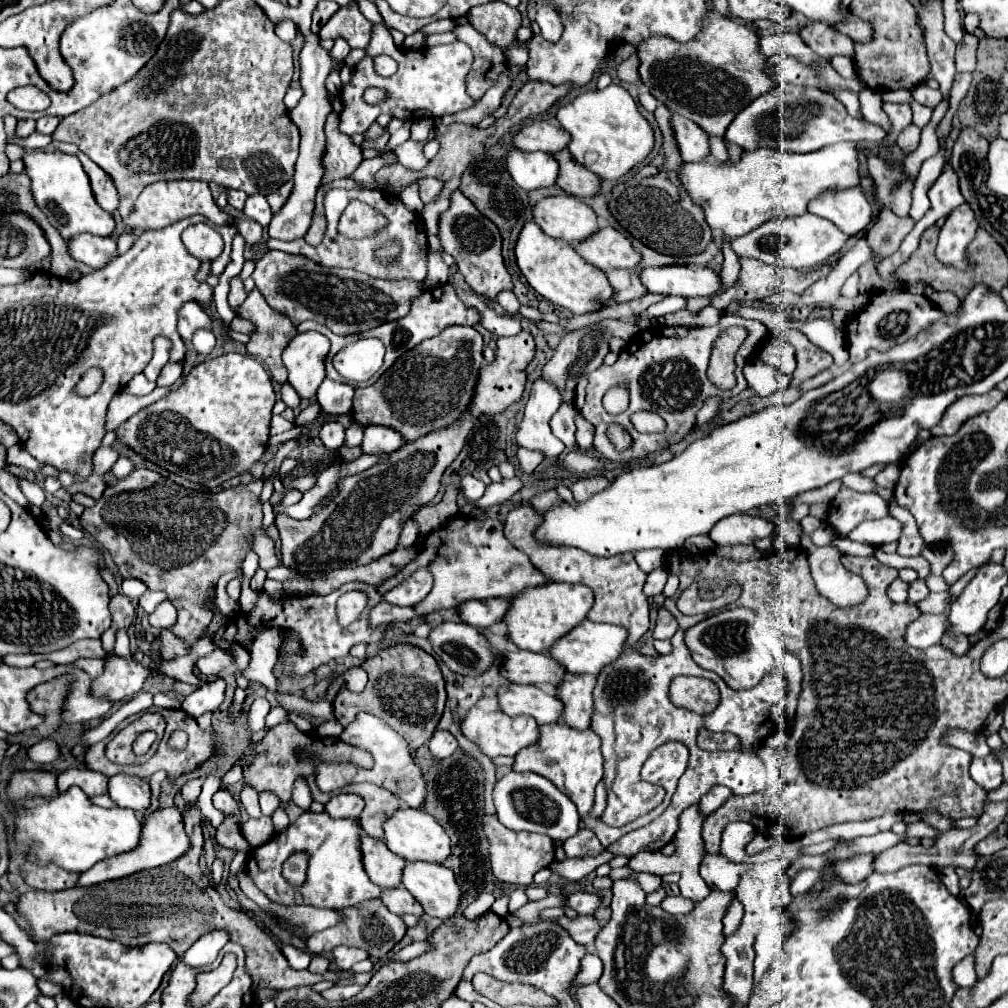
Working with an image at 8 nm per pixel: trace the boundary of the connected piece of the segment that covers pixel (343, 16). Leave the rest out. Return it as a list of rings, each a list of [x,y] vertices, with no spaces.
[[[356,4],[340,8],[320,30],[320,38],[344,38],[350,48],[366,48],[372,22],[366,20]]]

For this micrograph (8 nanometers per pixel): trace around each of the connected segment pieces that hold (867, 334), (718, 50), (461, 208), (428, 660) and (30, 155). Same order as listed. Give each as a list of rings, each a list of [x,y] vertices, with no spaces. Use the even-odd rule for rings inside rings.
[[[910,292],[900,294],[874,294],[870,304],[866,304],[862,310],[850,316],[846,324],[848,334],[848,350],[850,350],[850,362],[856,364],[868,356],[870,350],[886,352],[910,338],[916,338],[920,332],[924,332],[928,326],[936,324],[940,318],[944,318],[944,312],[936,308],[928,298],[914,296]]]
[[[710,10],[706,14],[706,18],[702,20],[702,30],[700,34],[696,34],[694,40],[678,42],[668,36],[650,36],[648,40],[636,46],[636,54],[640,58],[640,68],[638,68],[640,80],[650,88],[650,94],[660,102],[664,102],[670,112],[682,114],[692,122],[696,122],[710,136],[724,136],[728,124],[742,108],[746,108],[758,96],[778,86],[776,78],[772,78],[766,72],[772,66],[766,62],[766,56],[760,52],[758,34],[748,26],[738,24],[716,10]]]
[[[458,190],[450,196],[450,208],[444,214],[440,214],[438,238],[444,252],[448,252],[456,260],[456,266],[462,272],[466,284],[476,294],[496,298],[502,290],[512,290],[512,280],[504,268],[504,260],[500,254],[502,238],[498,228],[488,218],[480,216],[474,204]]]
[[[400,644],[380,650],[376,656],[370,656],[362,664],[362,668],[368,672],[368,684],[360,694],[342,690],[336,696],[336,720],[340,724],[350,724],[358,712],[368,712],[390,724],[390,728],[394,728],[408,742],[408,748],[412,752],[428,744],[428,740],[436,732],[446,702],[444,680],[436,660],[416,646]]]
[[[34,150],[34,152],[26,152],[22,162],[30,178],[30,192],[36,200],[36,206],[44,212],[48,222],[60,232],[62,238],[74,236],[80,232],[92,232],[96,236],[112,234],[114,230],[112,214],[98,208],[88,184],[88,176],[84,174],[82,164],[76,156],[70,156],[64,152]]]

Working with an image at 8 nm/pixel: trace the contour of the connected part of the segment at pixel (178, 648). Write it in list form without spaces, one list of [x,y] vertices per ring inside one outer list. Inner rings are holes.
[[[162,630],[160,632],[160,640],[162,640],[162,656],[168,658],[176,658],[176,656],[186,656],[190,654],[192,646],[186,644],[184,640],[180,640],[176,634],[172,634],[170,630]]]

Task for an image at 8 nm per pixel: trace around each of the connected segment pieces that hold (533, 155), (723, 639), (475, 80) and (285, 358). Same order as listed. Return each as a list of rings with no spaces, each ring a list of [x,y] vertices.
[[[512,148],[506,154],[506,172],[524,190],[554,186],[556,170],[554,156],[546,152],[524,152]]]
[[[734,608],[722,610],[706,620],[698,622],[696,626],[688,628],[684,634],[684,642],[692,654],[692,660],[704,668],[716,672],[732,690],[748,690],[756,686],[762,676],[772,668],[772,660],[768,654],[758,654],[752,642],[746,638],[746,632],[752,628],[756,614],[748,608]]]
[[[470,22],[458,24],[454,34],[460,42],[466,42],[474,52],[472,72],[468,74],[468,92],[472,98],[478,100],[506,68],[506,58],[502,50],[496,44],[490,44],[476,28],[472,28]]]
[[[298,332],[282,352],[282,362],[288,368],[288,382],[300,398],[312,398],[316,388],[326,378],[324,360],[330,350],[330,340],[320,332]]]

